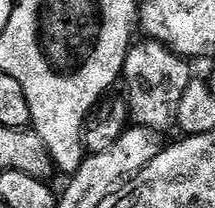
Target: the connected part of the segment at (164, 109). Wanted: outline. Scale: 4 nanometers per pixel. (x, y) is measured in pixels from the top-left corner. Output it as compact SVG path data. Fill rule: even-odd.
M143 39L142 44L138 43L131 43L120 77L121 83L123 85L126 83L126 104L130 107L131 118L134 119L131 121L139 128L151 128L153 132L165 133L166 128L173 129L175 127L176 106L180 106L180 94L184 94L184 90L188 90L192 72L186 65L189 63L183 57L176 55L174 51L164 47L160 42Z

